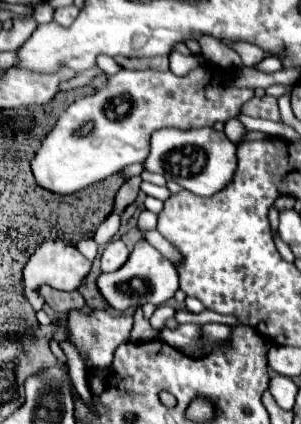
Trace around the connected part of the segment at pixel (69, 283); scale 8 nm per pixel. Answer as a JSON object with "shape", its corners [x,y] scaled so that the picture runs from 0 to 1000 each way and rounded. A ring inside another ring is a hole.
{"shape":[[[163,566],[163,571],[143,571],[136,585],[123,585],[123,594],[96,608],[83,637],[76,637],[76,651],[83,651],[83,698],[90,708],[103,712],[103,722],[116,731],[136,731],[143,726],[143,703],[123,698],[116,679],[136,675],[136,670],[163,670],[169,679],[189,679],[189,684],[256,684],[256,675],[269,670],[276,651],[302,637],[302,618],[249,585],[249,580],[229,580],[203,566]]]}

